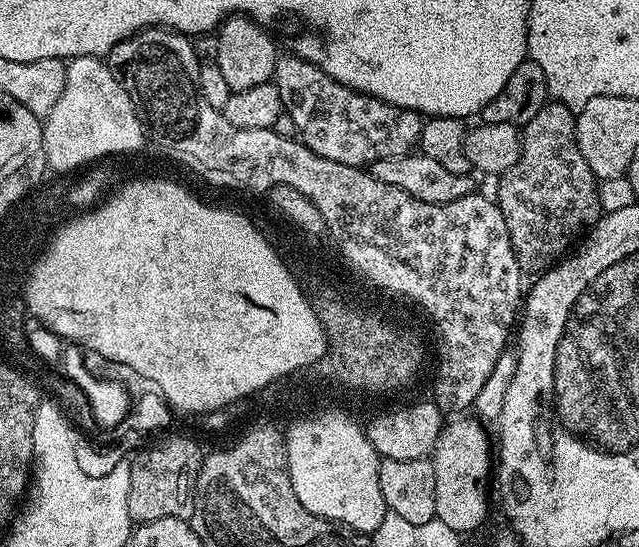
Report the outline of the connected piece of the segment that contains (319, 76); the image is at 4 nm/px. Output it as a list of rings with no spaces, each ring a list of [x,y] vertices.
[[[293,53],[279,58],[272,81],[280,93],[283,112],[290,114],[295,122],[300,142],[328,161],[366,169],[384,157],[405,155],[415,150],[424,122],[423,116],[416,111],[340,85],[340,81],[328,77],[324,69]]]

